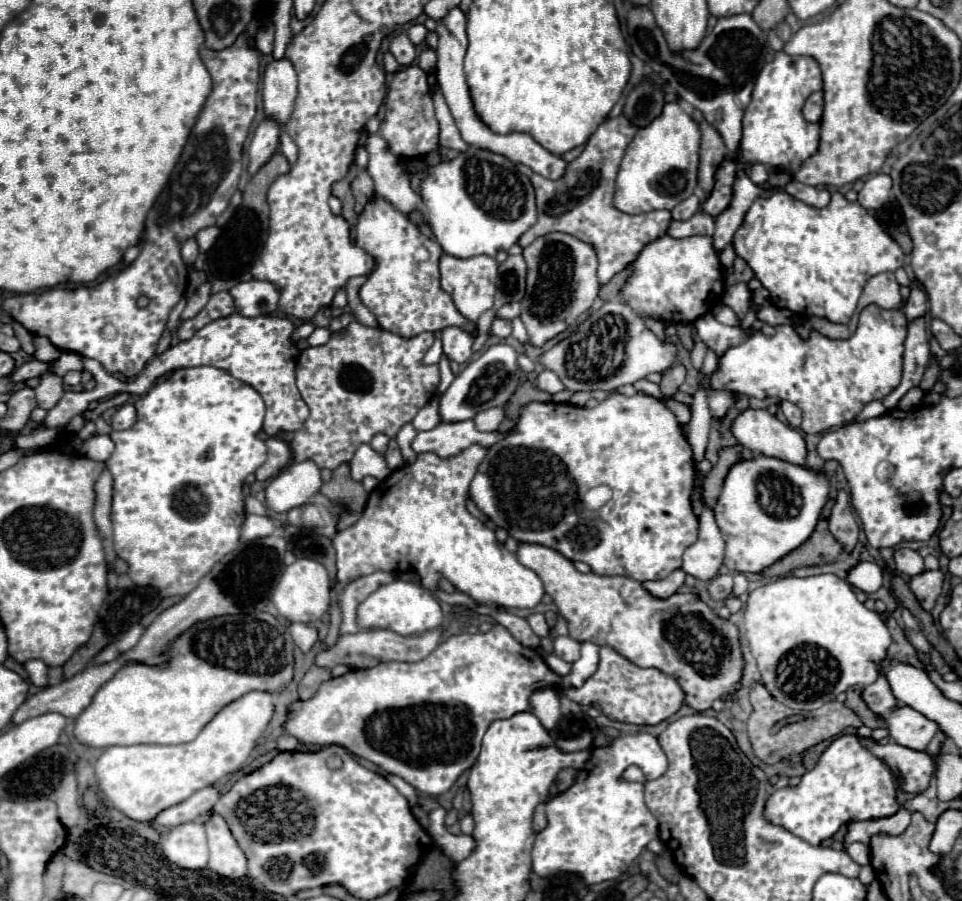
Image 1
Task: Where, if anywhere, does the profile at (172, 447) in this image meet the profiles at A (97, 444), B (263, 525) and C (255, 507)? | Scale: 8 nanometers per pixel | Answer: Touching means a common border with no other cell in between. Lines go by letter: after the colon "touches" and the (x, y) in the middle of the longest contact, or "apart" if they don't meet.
A: touches (114, 448)
B: touches (241, 527)
C: touches (243, 503)

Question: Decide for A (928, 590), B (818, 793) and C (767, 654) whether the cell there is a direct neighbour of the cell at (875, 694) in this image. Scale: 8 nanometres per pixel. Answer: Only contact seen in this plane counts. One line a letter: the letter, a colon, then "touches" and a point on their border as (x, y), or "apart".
A: apart
B: apart
C: touches (871, 682)

